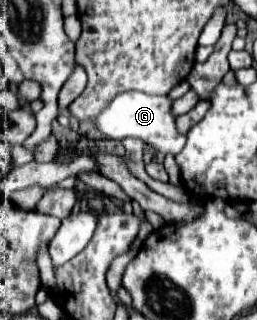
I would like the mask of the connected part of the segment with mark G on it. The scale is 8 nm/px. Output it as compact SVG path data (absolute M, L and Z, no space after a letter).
M126 91L120 93L98 117L96 127L106 139L124 139L124 137L138 137L148 145L154 145L158 153L172 153L178 155L186 143L186 137L176 131L176 117L172 113L172 99L170 97L156 97L146 95L142 91Z

